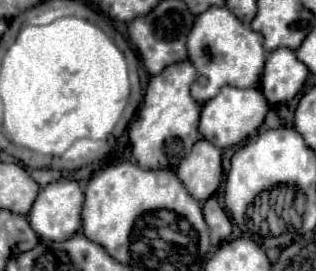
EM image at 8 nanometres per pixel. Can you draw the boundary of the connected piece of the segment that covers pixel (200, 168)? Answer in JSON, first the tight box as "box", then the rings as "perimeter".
{"box":[181,140,223,202],"perimeter":[[[207,140],[195,142],[191,154],[181,162],[181,182],[189,190],[189,194],[205,202],[221,184],[223,168],[221,168],[221,152]]]}

